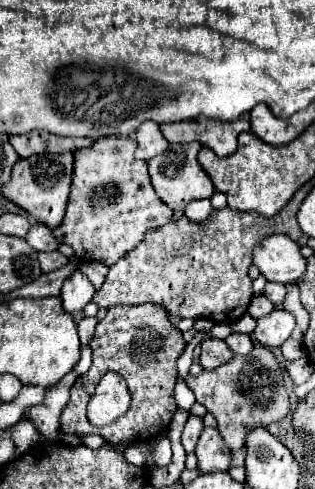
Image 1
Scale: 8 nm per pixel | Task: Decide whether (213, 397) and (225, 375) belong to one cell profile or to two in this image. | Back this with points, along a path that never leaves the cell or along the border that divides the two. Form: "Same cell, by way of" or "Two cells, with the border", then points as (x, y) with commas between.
Same cell, by way of (227, 391)

